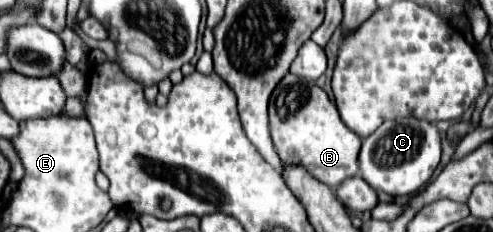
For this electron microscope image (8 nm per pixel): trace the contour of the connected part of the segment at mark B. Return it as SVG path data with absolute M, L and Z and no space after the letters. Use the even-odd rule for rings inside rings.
M285 74L269 100L269 128L279 158L285 164L305 166L311 176L329 188L337 188L359 170L357 154L361 138L341 122L337 106L329 100L327 92L313 82L303 84L295 74Z

